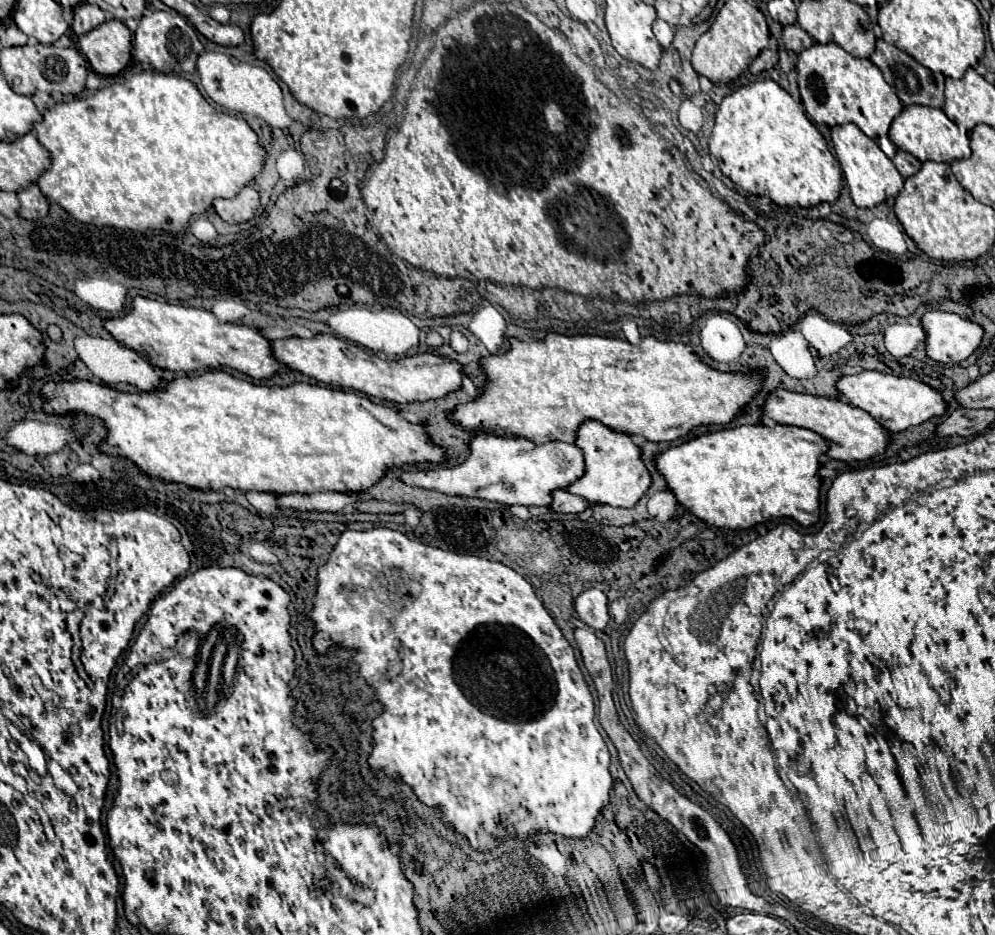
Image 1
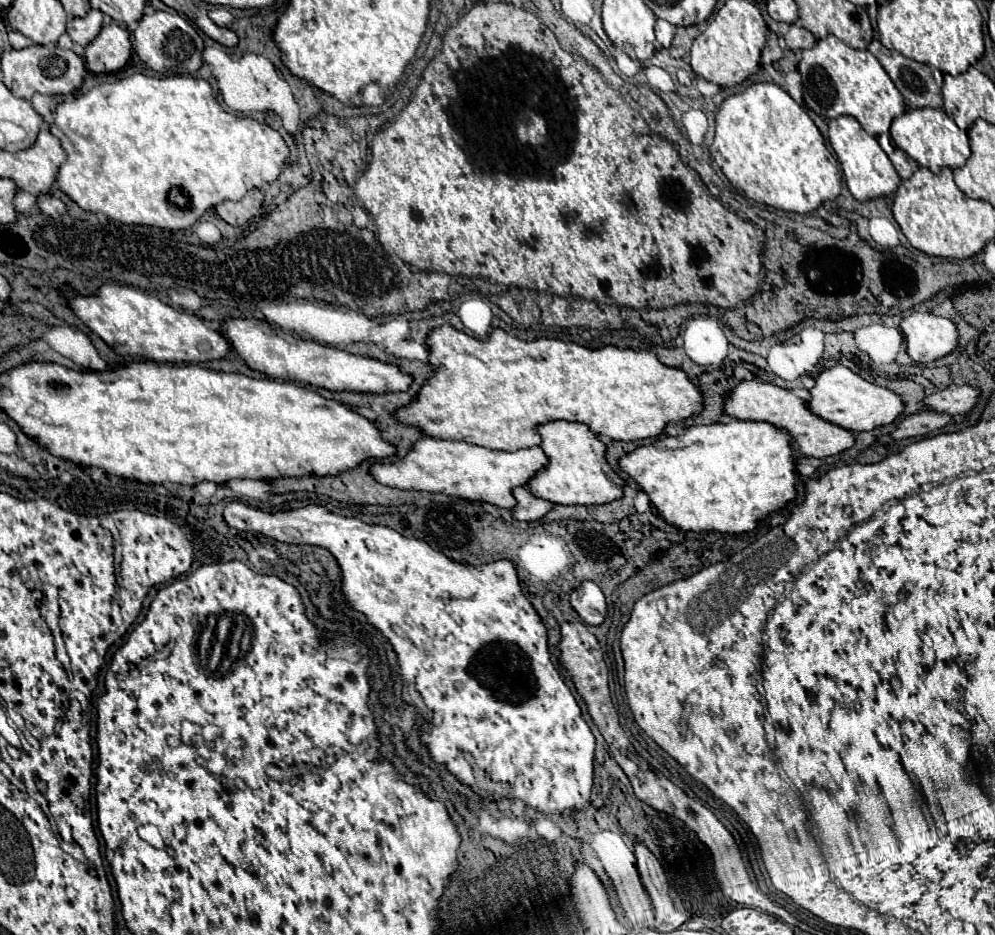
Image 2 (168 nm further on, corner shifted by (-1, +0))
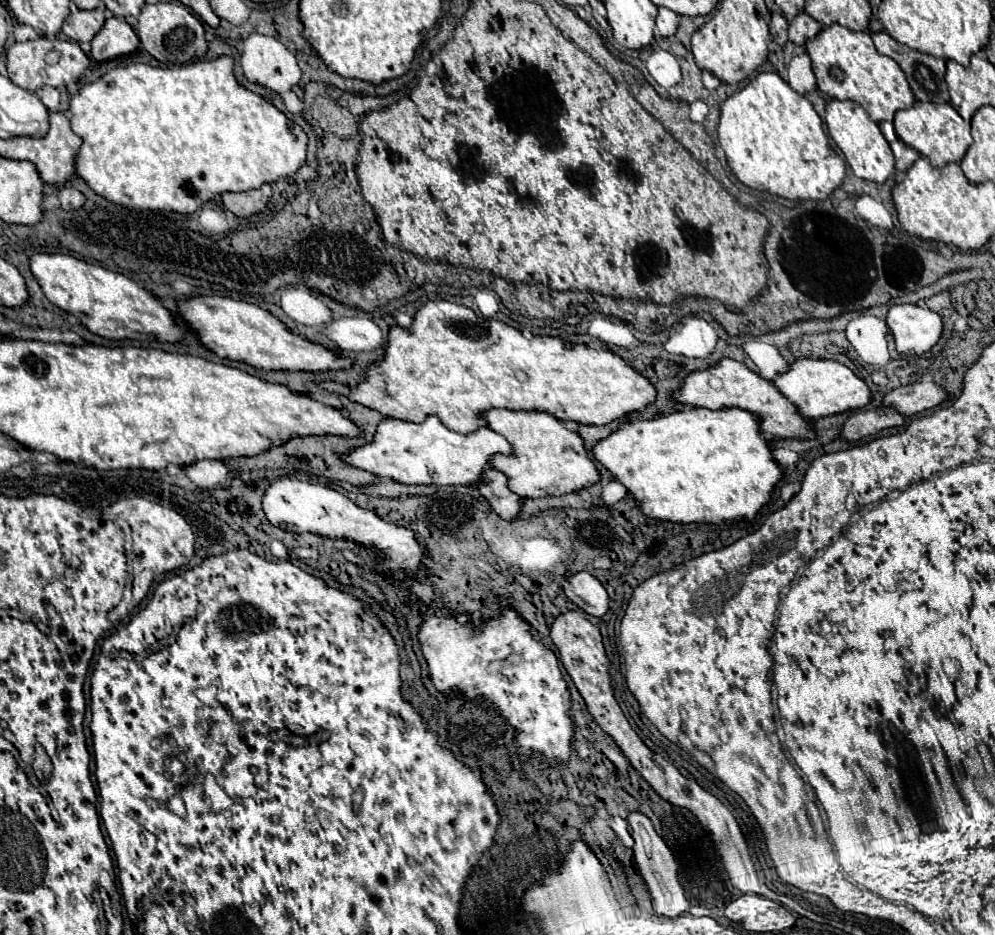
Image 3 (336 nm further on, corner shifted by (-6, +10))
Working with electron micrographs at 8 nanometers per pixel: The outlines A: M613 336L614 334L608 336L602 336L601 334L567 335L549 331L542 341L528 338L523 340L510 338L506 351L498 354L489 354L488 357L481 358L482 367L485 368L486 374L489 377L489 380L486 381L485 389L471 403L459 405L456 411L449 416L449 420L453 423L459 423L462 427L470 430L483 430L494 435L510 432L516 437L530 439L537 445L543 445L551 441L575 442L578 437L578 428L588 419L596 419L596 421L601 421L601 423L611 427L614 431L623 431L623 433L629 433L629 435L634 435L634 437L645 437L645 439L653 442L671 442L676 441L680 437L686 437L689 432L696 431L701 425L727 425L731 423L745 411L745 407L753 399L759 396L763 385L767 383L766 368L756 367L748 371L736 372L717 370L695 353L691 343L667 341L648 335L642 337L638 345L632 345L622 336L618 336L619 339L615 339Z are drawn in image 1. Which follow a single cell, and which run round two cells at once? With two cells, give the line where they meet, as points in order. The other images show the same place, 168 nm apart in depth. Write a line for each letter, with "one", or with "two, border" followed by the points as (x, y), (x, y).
A: one

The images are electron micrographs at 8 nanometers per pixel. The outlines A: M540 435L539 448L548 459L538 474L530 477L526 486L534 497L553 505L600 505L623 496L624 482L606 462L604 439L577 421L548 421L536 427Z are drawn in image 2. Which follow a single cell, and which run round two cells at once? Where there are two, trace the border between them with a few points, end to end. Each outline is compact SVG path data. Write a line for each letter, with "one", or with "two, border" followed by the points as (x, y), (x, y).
A: one

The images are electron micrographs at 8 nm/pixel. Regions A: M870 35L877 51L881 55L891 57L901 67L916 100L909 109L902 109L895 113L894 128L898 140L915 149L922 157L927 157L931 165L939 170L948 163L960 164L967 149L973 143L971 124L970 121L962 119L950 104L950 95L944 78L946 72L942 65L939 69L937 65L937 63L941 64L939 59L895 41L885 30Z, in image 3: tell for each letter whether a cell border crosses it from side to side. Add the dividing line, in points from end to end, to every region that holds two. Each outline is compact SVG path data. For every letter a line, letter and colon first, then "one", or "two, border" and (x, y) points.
A: two, border (916, 101), (933, 102), (949, 102)

